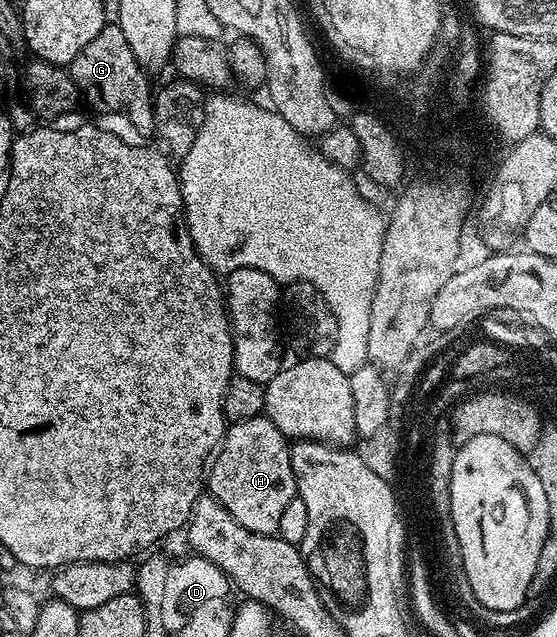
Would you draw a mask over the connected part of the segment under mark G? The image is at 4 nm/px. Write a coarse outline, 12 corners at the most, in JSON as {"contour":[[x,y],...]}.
{"contour":[[107,24],[69,63],[81,97],[152,139],[154,95]]}

